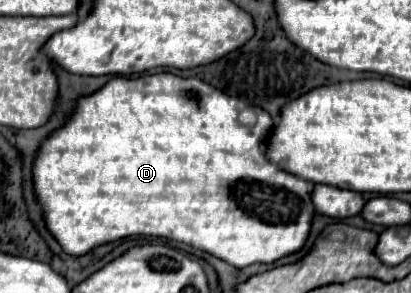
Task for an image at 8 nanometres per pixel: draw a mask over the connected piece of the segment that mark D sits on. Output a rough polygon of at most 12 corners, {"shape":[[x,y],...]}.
{"shape":[[113,77],[31,167],[73,257],[299,251],[313,183],[197,77]]}

